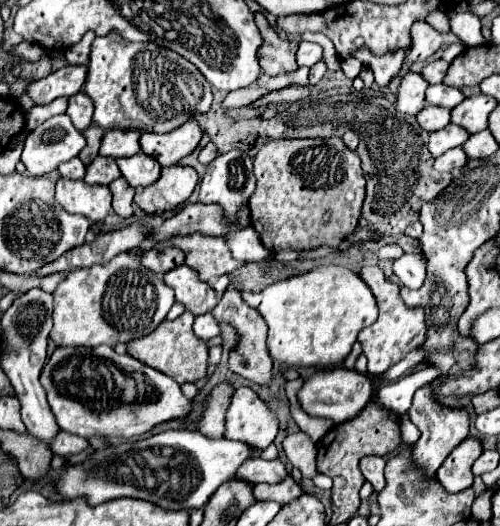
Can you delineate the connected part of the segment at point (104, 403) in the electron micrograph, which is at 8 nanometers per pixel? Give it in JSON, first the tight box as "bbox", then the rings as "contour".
{"bbox":[41,345,191,437],"contour":[[[109,345],[99,347],[57,347],[41,371],[41,385],[47,391],[47,401],[57,419],[57,425],[79,437],[133,437],[151,431],[157,423],[181,419],[191,411],[189,399],[183,395],[179,383],[165,373],[141,363],[131,355],[119,355]]]}

